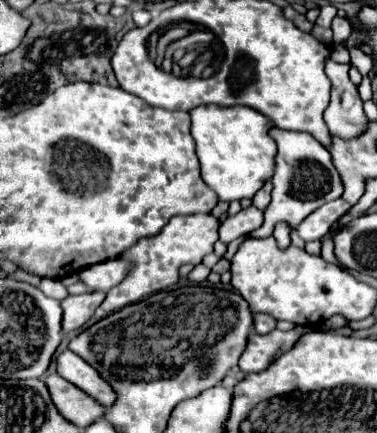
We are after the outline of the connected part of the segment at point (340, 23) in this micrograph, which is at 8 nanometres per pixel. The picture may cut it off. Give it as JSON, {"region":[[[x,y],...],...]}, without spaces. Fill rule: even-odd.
{"region":[[[335,16],[331,30],[333,30],[333,44],[345,44],[345,40],[349,38],[349,20]]]}

